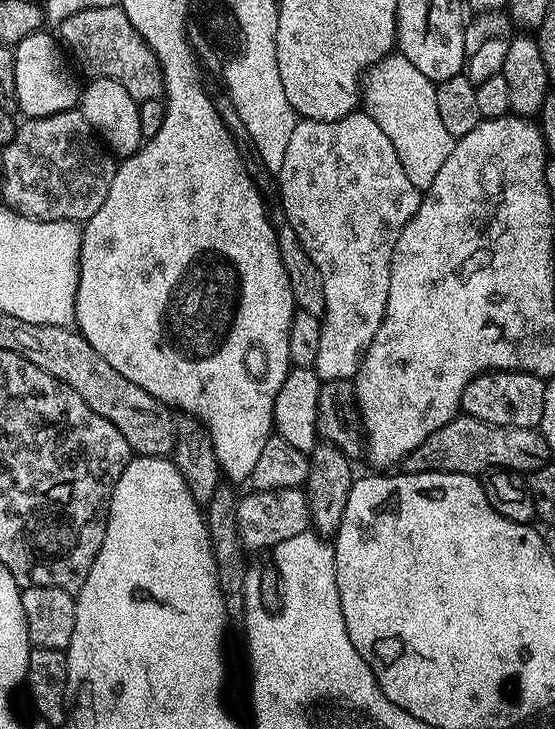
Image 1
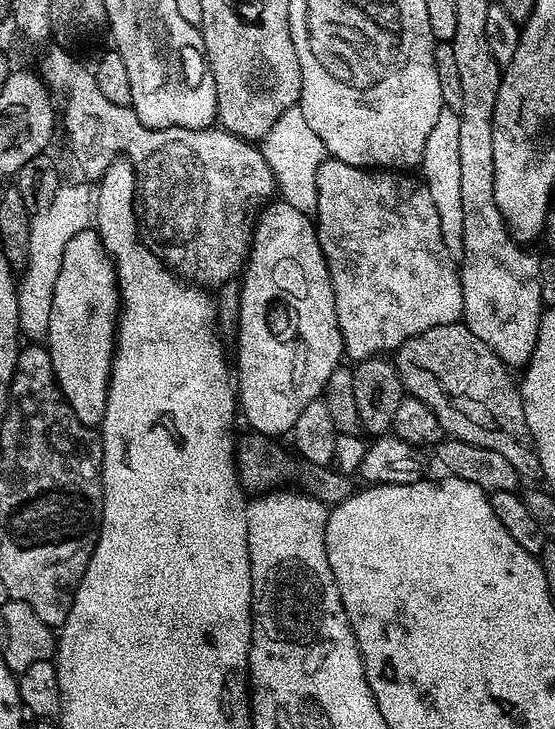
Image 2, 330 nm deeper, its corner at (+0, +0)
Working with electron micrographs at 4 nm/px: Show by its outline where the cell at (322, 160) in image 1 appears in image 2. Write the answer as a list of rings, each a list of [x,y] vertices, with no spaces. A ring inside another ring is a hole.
[[[331,158],[325,159],[323,163],[320,164],[318,170],[318,182],[316,183],[316,189],[318,190],[318,198],[316,199],[316,211],[314,213],[314,223],[316,225],[316,237],[320,240],[320,245],[322,246],[322,254],[326,258],[328,263],[328,273],[330,274],[330,282],[332,283],[332,289],[334,290],[334,306],[336,307],[336,313],[338,314],[338,326],[340,327],[340,333],[344,339],[344,350],[347,359],[352,359],[352,362],[359,362],[362,360],[371,360],[373,358],[379,357],[381,354],[391,353],[393,350],[400,347],[401,344],[405,344],[410,338],[415,336],[420,336],[426,330],[430,330],[434,326],[446,326],[447,324],[457,323],[461,319],[464,307],[462,306],[462,290],[460,289],[460,278],[458,275],[457,265],[452,264],[452,256],[450,253],[450,245],[444,241],[444,235],[442,234],[442,226],[438,222],[438,214],[441,209],[434,206],[434,198],[430,198],[427,187],[419,179],[411,180],[411,175],[408,174],[397,174],[392,170],[369,170],[367,168],[355,168],[350,166],[346,162],[341,160],[333,160]]]

